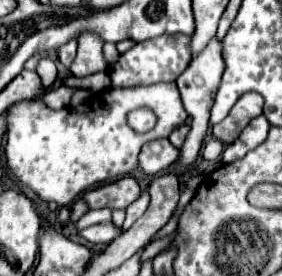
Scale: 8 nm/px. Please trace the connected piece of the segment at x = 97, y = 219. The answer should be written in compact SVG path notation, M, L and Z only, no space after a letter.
M98 208L98 210L88 210L78 222L76 226L82 230L82 228L88 228L92 224L100 224L100 222L110 222L112 218L112 210L110 208Z

